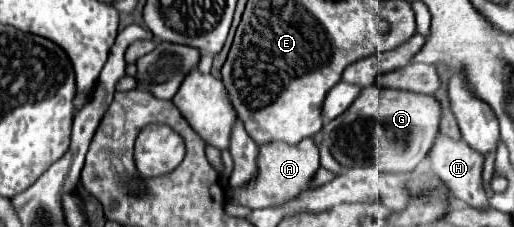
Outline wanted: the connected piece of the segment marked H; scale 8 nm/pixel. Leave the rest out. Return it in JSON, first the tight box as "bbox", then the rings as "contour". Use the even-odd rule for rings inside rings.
{"bbox":[428,134,488,208],"contour":[[[438,134],[432,150],[428,152],[428,160],[430,160],[432,172],[458,200],[462,200],[474,208],[486,208],[488,206],[488,198],[484,192],[484,184],[482,184],[484,156],[480,156],[480,152],[472,152],[472,148],[468,148],[468,144],[464,144],[464,140],[454,142],[454,140]]]}

